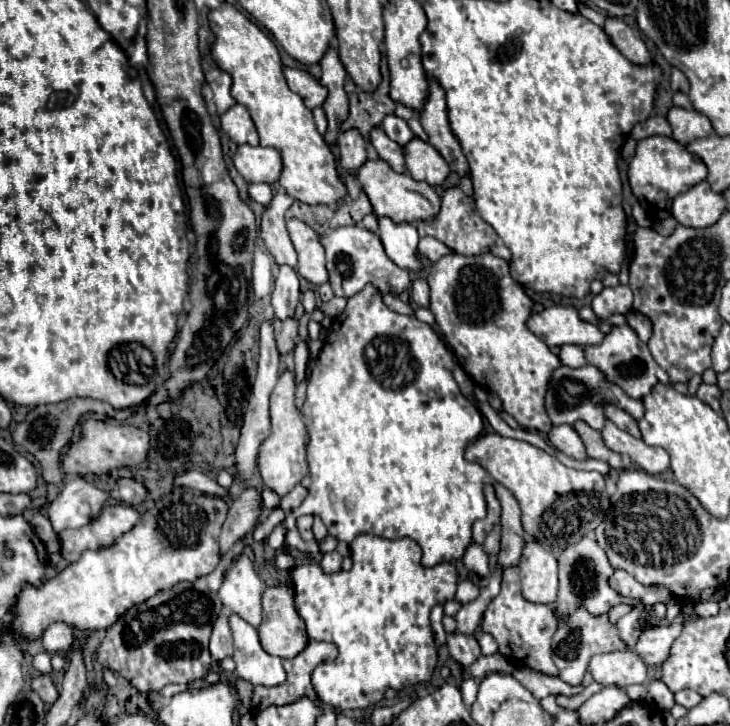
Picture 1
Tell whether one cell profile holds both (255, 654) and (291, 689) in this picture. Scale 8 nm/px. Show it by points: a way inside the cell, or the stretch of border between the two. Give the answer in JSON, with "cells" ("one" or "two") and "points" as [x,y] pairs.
{"cells":"two","points":[[255,687],[259,685],[265,687],[274,687],[286,682],[287,674],[284,670],[282,660]]}

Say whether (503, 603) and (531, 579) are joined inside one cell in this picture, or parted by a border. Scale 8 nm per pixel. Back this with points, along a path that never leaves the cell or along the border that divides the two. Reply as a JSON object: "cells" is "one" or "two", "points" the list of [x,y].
{"cells":"two","points":[[518,565],[522,596],[526,600],[528,600],[528,602],[535,602],[536,604],[547,604],[554,606]]}

